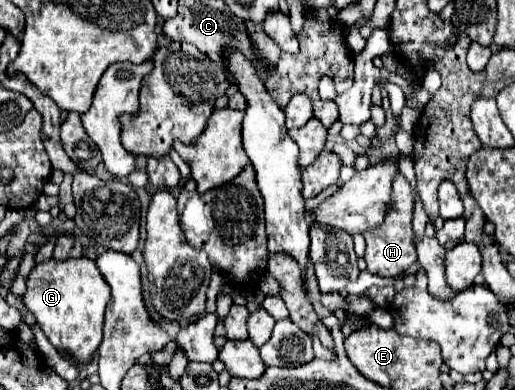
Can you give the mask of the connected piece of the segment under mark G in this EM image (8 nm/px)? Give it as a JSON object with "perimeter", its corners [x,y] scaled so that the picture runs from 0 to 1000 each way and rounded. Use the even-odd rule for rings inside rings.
{"perimeter":[[[91,662],[76,672],[56,713],[45,754],[49,785],[72,815],[72,831],[111,897],[134,897],[150,928],[173,928],[200,867],[200,810],[212,774],[212,728],[200,723],[188,677],[169,662]]]}

